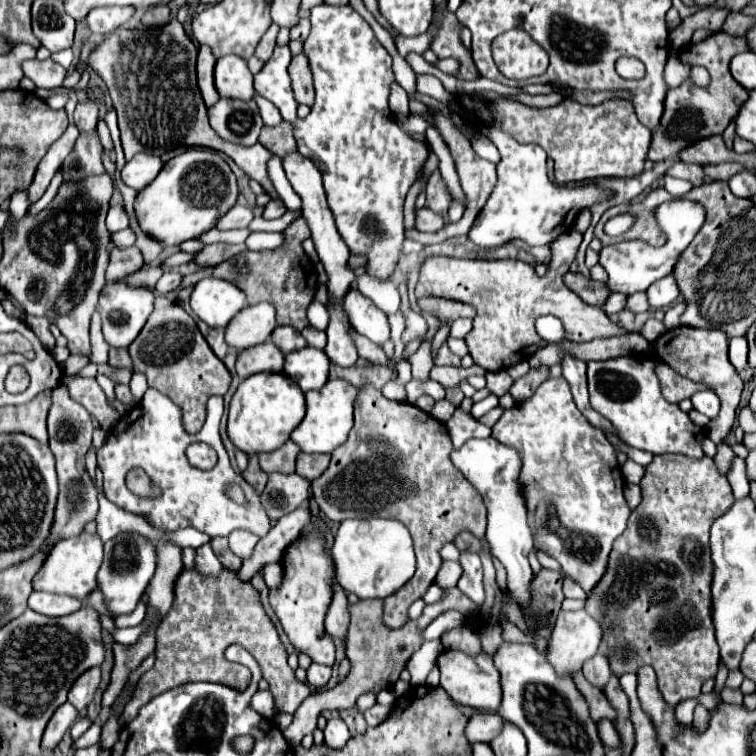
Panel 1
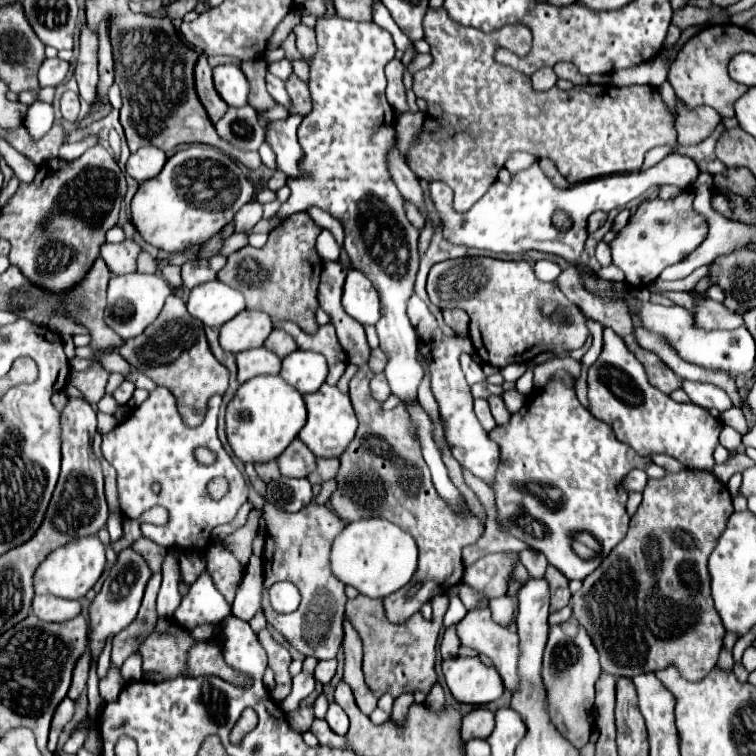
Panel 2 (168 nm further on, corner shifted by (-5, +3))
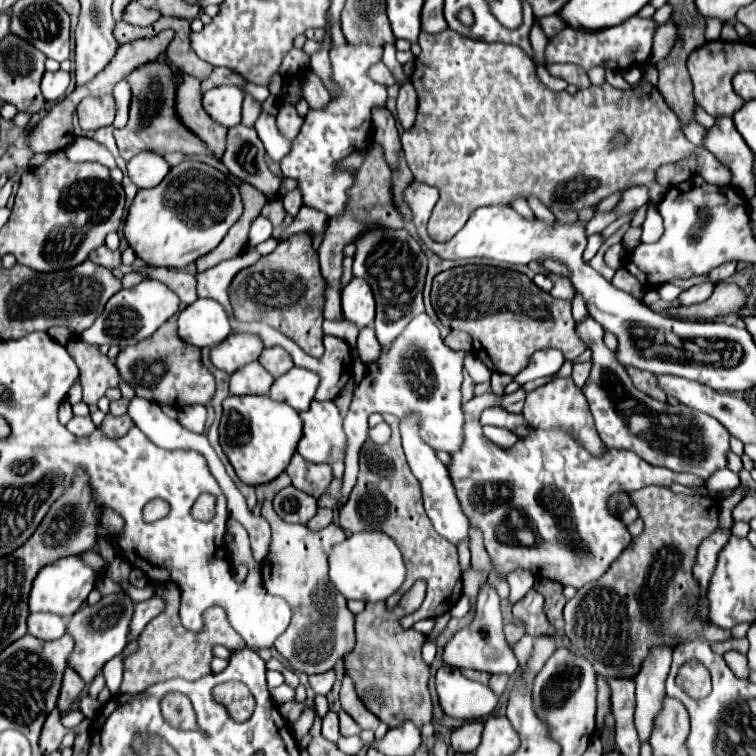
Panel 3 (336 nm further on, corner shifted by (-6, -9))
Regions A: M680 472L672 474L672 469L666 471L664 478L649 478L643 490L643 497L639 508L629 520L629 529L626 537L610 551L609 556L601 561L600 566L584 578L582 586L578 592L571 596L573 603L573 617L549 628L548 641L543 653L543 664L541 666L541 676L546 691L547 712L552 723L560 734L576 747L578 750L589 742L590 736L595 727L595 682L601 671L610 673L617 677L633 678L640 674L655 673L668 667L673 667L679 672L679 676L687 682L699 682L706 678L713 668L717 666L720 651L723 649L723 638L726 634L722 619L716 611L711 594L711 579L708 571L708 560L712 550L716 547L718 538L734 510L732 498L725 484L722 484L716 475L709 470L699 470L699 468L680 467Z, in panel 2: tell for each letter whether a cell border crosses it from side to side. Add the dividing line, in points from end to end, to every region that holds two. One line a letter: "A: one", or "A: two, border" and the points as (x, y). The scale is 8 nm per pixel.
A: two, border (572, 617), (585, 629), (593, 641), (602, 670)

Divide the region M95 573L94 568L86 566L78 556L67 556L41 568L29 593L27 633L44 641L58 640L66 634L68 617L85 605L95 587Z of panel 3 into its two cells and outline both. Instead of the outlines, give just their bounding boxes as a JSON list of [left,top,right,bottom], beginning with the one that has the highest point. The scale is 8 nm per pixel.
[[29,556,96,617],[27,612,68,640]]

